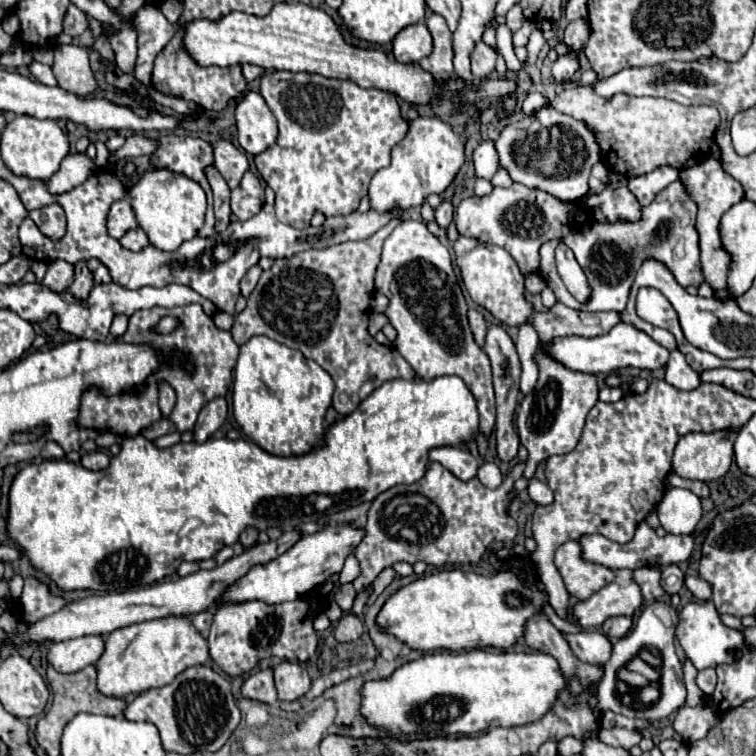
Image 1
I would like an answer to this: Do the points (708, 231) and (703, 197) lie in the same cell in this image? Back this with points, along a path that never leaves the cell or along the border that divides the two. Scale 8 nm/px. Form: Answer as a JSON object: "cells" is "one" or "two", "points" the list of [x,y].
{"cells":"one","points":[[703,214]]}

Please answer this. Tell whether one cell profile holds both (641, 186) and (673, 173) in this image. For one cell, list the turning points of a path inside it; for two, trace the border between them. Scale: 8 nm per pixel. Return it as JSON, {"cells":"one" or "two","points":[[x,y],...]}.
{"cells":"one","points":[[657,183]]}

